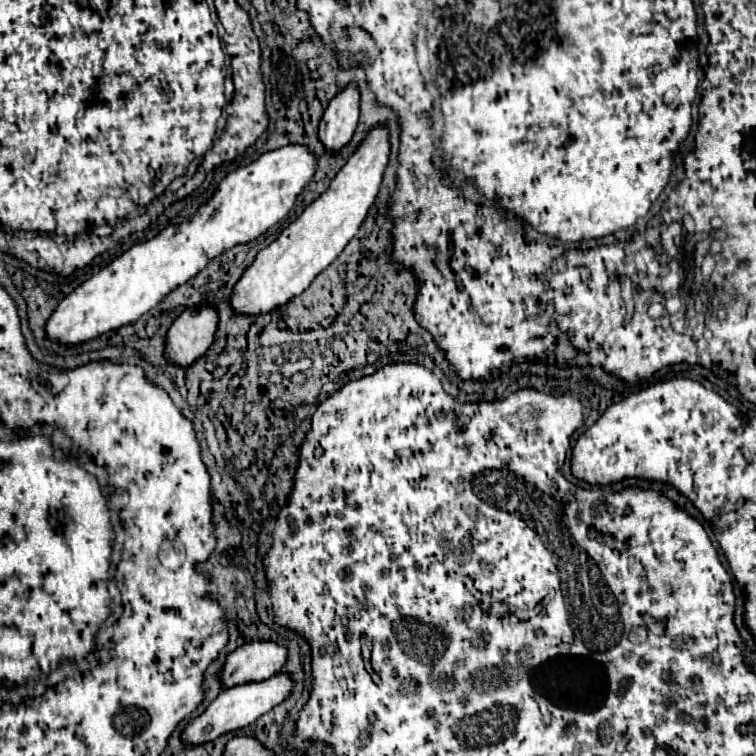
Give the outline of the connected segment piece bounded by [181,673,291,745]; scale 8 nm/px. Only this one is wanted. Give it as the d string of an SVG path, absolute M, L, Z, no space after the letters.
M277 673L271 679L261 681L261 683L245 683L245 685L225 689L207 705L207 709L201 715L197 715L195 719L191 719L185 725L185 729L181 731L181 741L185 745L201 745L201 743L209 743L209 741L229 733L229 731L243 729L243 727L251 725L257 717L261 717L263 713L267 713L275 705L279 705L285 697L289 697L289 693L291 693L291 679L287 673Z

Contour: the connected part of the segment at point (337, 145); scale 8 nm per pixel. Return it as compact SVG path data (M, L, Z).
M351 83L331 99L319 125L319 139L327 149L339 151L345 143L351 141L357 121L359 121L359 89L357 85Z

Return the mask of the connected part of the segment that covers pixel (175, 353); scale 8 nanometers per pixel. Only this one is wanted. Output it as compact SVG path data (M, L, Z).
M201 305L185 309L167 331L163 355L173 365L189 367L205 355L205 351L213 343L215 329L217 311L213 307Z

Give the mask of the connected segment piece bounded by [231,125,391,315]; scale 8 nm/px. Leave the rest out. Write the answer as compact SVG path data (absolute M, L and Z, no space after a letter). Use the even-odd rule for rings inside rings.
M373 125L345 167L335 175L329 189L287 229L283 229L271 245L263 247L255 261L245 269L231 293L231 309L237 315L263 315L283 307L289 299L301 295L311 281L333 263L333 259L355 237L371 209L389 163L389 153L389 127Z

